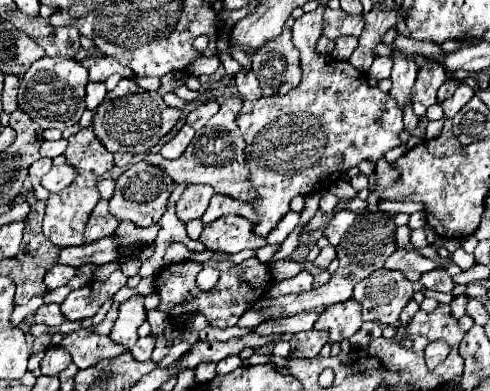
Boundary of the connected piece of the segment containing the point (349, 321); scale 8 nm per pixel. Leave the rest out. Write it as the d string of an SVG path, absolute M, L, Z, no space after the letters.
M346 300L340 304L332 304L314 324L316 330L326 330L330 334L330 346L342 342L356 334L362 326L360 318L360 304L356 300Z

